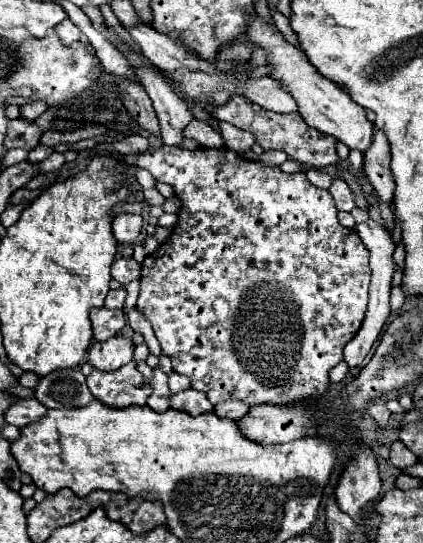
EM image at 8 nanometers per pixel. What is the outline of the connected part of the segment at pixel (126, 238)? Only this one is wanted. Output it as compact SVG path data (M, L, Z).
M117 214L111 222L113 236L121 244L133 244L143 228L143 218L139 214Z

